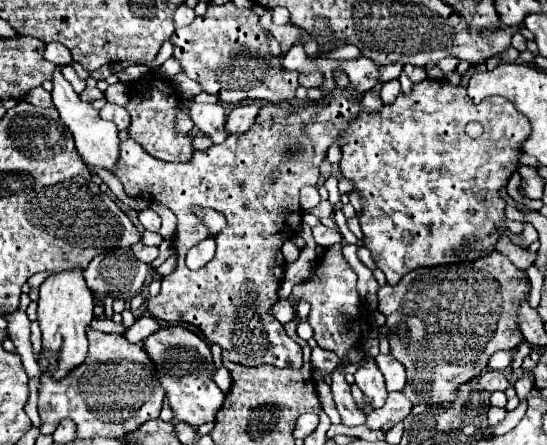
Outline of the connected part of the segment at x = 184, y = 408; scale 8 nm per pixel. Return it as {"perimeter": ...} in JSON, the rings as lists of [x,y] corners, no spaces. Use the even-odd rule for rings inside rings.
{"perimeter":[[[177,325],[177,327],[161,327],[157,333],[147,337],[145,349],[149,357],[155,363],[157,377],[161,381],[161,387],[167,393],[167,399],[171,403],[171,409],[175,413],[177,421],[183,421],[191,427],[199,427],[207,421],[213,421],[217,411],[223,405],[223,391],[215,385],[213,381],[213,359],[211,359],[211,349],[209,345],[191,333],[189,329]]]}

